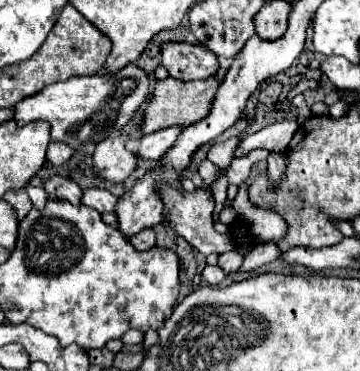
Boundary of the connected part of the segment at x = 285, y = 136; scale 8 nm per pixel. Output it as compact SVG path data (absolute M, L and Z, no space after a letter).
M294 118L274 122L258 132L242 138L238 144L238 150L236 150L236 158L246 156L254 148L266 148L270 152L286 152L296 130L298 130L298 122Z

